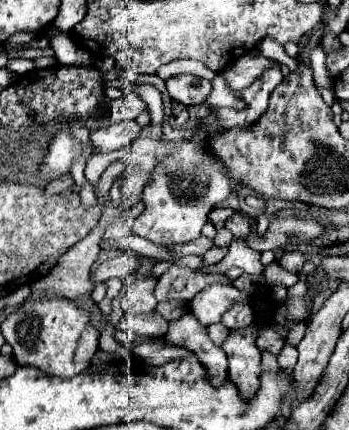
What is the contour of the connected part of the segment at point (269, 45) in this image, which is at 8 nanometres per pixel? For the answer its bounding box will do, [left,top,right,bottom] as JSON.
[258,37,297,72]

